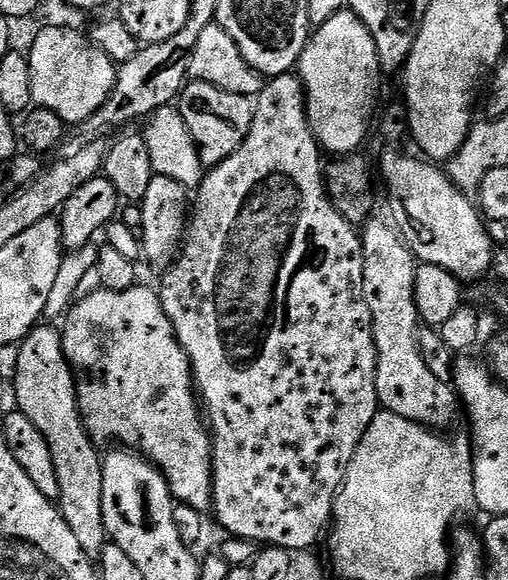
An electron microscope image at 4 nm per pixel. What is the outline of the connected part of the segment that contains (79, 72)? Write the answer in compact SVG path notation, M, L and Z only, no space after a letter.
M43 28L35 36L29 51L29 70L33 82L32 101L40 108L53 110L62 118L63 123L74 126L90 121L91 116L109 98L115 85L117 65L114 64L96 44L92 44L86 35L74 32L71 28Z

